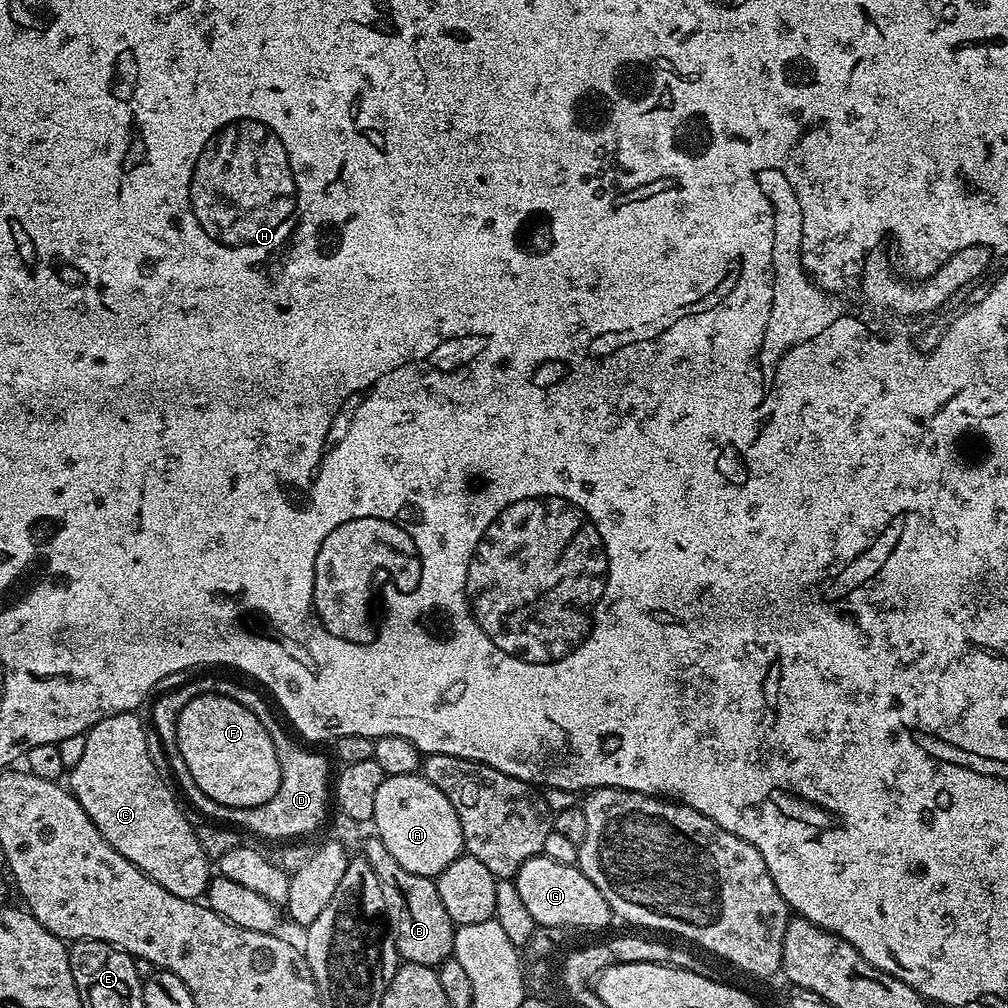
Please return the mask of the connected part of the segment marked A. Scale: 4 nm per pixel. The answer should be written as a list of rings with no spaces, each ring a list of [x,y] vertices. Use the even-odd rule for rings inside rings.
[[[423,775],[385,776],[374,798],[372,820],[382,846],[386,846],[398,866],[410,870],[410,874],[438,877],[464,852],[462,822],[454,806],[450,806],[450,798]]]

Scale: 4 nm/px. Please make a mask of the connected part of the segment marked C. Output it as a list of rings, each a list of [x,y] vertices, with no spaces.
[[[119,712],[110,718],[102,718],[102,722],[88,729],[84,736],[86,750],[82,750],[78,766],[67,773],[66,784],[82,810],[86,810],[90,822],[98,826],[98,834],[102,834],[102,838],[122,854],[122,858],[142,869],[170,894],[183,900],[199,901],[207,893],[214,872],[208,869],[210,861],[196,836],[194,824],[184,817],[176,801],[177,793],[170,784],[168,789],[167,782],[160,777],[161,769],[153,759],[153,749],[148,749],[148,736],[150,740],[149,729],[138,720],[135,712]]]

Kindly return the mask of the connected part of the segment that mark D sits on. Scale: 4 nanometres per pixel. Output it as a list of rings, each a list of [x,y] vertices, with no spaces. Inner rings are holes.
[[[204,676],[201,680],[192,680],[189,684],[180,684],[177,688],[170,689],[165,696],[157,695],[155,697],[151,727],[154,729],[155,739],[156,736],[160,739],[159,747],[170,758],[172,772],[176,775],[177,785],[175,784],[175,787],[181,793],[184,791],[188,795],[189,802],[202,815],[209,816],[212,819],[209,821],[219,822],[224,826],[235,826],[245,833],[247,833],[246,831],[253,832],[254,835],[265,836],[268,840],[288,842],[291,841],[288,840],[291,836],[304,836],[307,832],[314,831],[319,826],[320,819],[327,814],[328,804],[330,808],[330,772],[328,776],[328,764],[318,753],[303,748],[303,746],[308,747],[303,743],[300,743],[301,745],[295,744],[288,737],[289,729],[282,723],[281,717],[275,711],[272,713],[268,709],[269,701],[263,695],[260,697],[255,692],[255,690],[257,691],[255,687],[252,688],[247,688],[246,685],[239,684],[236,680],[219,680],[216,676]],[[203,692],[217,692],[219,696],[234,698],[239,704],[246,706],[246,710],[253,712],[262,722],[262,726],[266,726],[266,730],[270,734],[270,742],[274,742],[274,750],[278,754],[278,762],[280,763],[278,794],[274,794],[274,798],[270,798],[270,802],[247,810],[222,806],[222,802],[214,802],[214,798],[208,798],[204,791],[198,788],[198,782],[194,782],[194,778],[188,776],[186,762],[182,762],[182,754],[176,752],[176,713],[182,710],[182,706],[186,706],[186,702],[190,702],[190,698],[200,696]]]

